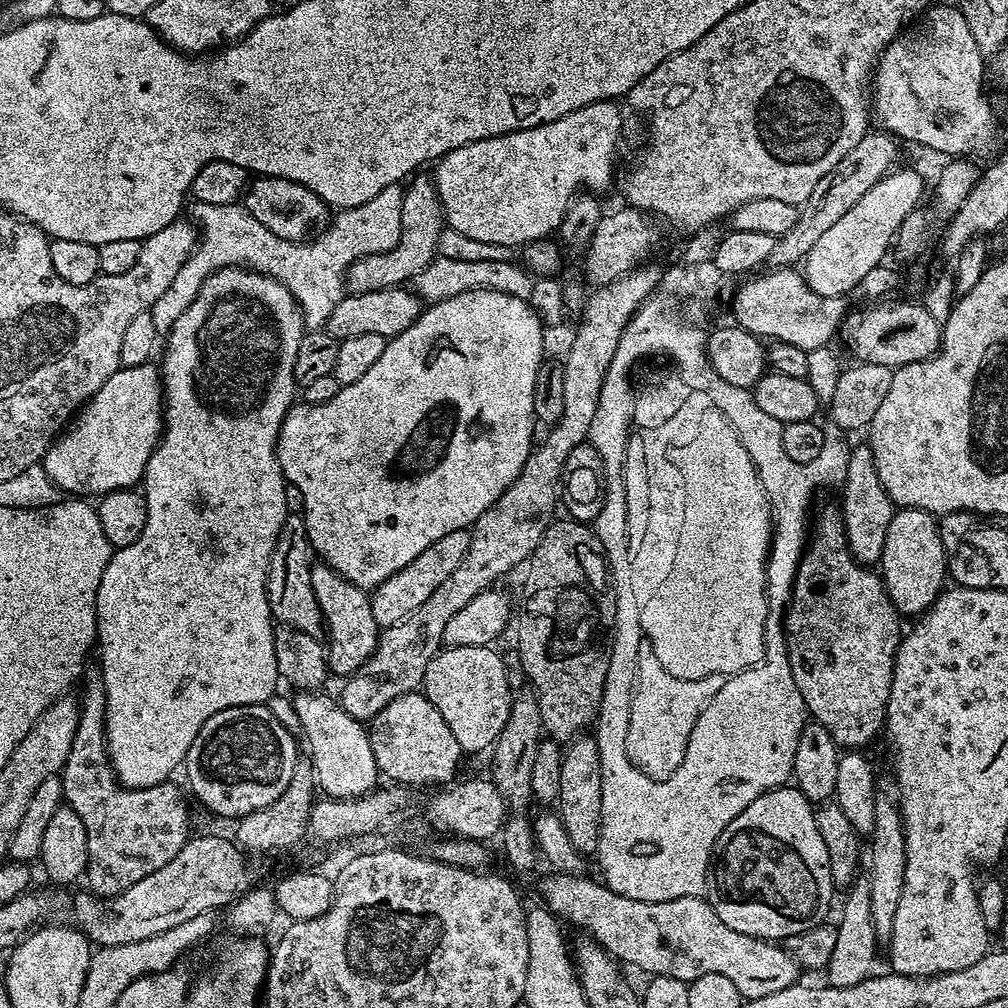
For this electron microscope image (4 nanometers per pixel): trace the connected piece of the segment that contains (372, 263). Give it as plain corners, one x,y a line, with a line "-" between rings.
424,174
413,175
410,183
404,188
402,234
398,246
394,246
389,252
370,254
354,261
349,266
346,277
346,288
349,293
366,294
370,290
407,285
437,257
440,251
440,235
446,227
444,208
440,205
435,183
429,177
427,180
420,175

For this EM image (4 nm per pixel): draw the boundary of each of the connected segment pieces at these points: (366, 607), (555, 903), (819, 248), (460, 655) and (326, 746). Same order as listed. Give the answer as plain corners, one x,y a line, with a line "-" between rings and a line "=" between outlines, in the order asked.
323,562
313,563
308,577
314,590
314,598
318,598
320,613
324,616
326,637
328,636
326,651
331,675
347,678
368,661
376,648
376,641
380,639
381,629
374,618
369,593
354,586
354,582
342,578
342,574
338,574
=
556,872
551,875
545,878
540,888
544,895
543,907
565,925
573,924
581,928
585,937
601,944
617,962
629,969
632,967
640,972
648,972
649,977
665,976
685,982
702,978
702,974
722,974
722,978
738,986
744,1000
766,998
766,994
778,994
778,990
786,990
797,983
798,965
785,947
771,940
759,940
750,934
738,934
738,930
730,930
730,926
718,918
703,895
673,900
635,900
610,890
599,879
590,880
586,874
572,876
568,872
=
898,168
889,171
869,192
862,194
855,206
846,210
846,214
818,238
814,250
802,261
803,278
814,294
847,296
870,270
882,264
887,252
889,255
896,232
906,214
921,207
920,195
924,192
924,180
914,169
=
492,646
441,647
426,666
422,691
458,738
461,753
487,753
506,726
514,692
507,686
500,655
=
297,691
292,696
294,710
298,710
298,722
300,723
300,732
302,740
308,743
308,752
310,763
314,769
314,775
319,788
325,797
333,800
350,800
355,796
365,796
371,792
378,784
378,769
374,762
374,750
370,750
370,738
368,729
359,720
355,720
335,699
328,696
320,696
319,691
302,692

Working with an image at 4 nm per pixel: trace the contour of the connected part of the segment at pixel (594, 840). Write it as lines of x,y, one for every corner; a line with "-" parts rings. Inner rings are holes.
581,734
563,749
562,790
558,801
558,815
562,826
566,826
566,834
570,834
570,842
574,842
574,850
585,854
595,853
600,841
600,823
602,822
602,766
598,754
598,742
595,735

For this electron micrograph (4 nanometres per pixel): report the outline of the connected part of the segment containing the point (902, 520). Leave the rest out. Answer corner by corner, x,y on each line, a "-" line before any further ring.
917,508
893,511
890,530
886,530
886,546
882,546
878,575
897,613
904,615
905,612
916,618
928,611
946,584
942,538
933,513

